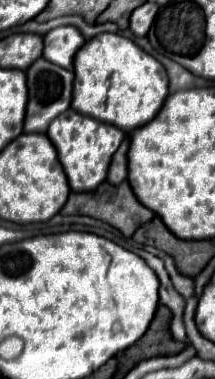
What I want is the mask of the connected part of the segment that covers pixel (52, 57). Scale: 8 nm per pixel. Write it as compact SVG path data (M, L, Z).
M58 26L44 34L44 58L66 70L74 70L74 56L84 46L84 36L74 26Z

